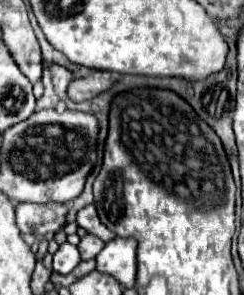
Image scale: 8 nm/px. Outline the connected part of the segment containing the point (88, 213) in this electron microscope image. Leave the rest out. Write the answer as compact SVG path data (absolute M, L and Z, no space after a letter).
M91 204L91 206L85 206L83 210L79 210L79 214L77 214L77 224L79 224L81 228L85 228L89 234L101 238L103 242L109 242L109 240L115 238L115 234L113 234L111 230L107 230L107 226L103 226L103 222L99 220L97 210L95 210L93 204Z

